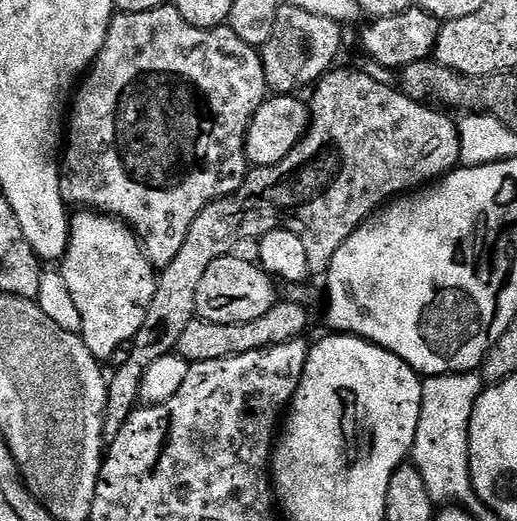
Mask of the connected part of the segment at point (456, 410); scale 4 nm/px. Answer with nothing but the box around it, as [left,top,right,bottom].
[411,373,483,504]

